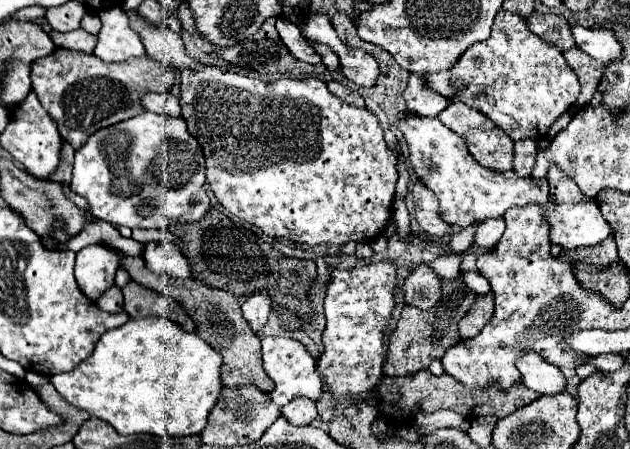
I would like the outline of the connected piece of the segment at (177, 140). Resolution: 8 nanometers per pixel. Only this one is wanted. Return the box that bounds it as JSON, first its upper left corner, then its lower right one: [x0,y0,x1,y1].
[70,112,210,230]

